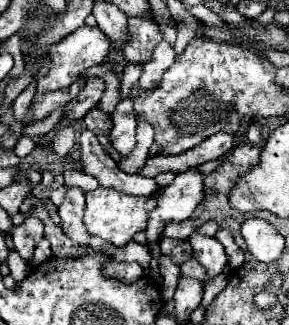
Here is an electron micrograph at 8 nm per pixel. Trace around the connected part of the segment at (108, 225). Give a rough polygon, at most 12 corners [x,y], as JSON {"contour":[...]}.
{"contour":[[86,193],[90,235],[126,245],[146,227],[154,197]]}

